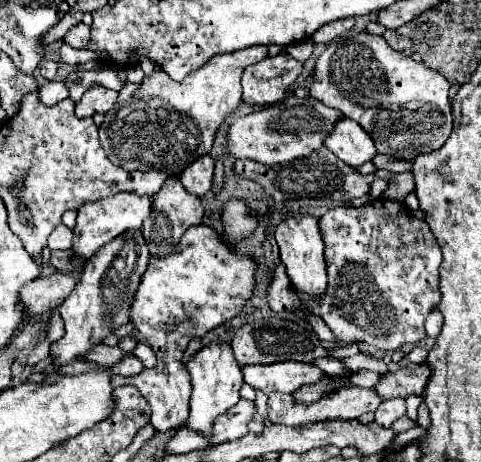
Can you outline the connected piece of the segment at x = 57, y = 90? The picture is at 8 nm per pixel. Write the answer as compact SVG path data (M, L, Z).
M52 80L52 82L46 82L38 90L38 96L40 96L40 102L44 106L54 106L54 104L58 104L58 102L62 102L62 100L68 98L68 90L66 90L66 86L62 82Z

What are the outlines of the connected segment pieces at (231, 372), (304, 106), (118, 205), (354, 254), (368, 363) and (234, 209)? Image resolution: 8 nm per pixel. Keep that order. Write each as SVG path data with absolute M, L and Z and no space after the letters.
M212 344L204 346L200 352L192 356L188 362L188 374L190 374L190 384L192 384L192 394L190 394L190 414L184 422L186 428L202 432L206 438L212 436L212 426L218 416L226 414L230 406L234 406L240 400L240 386L242 386L242 370L230 350L230 344Z
M288 96L280 104L236 118L228 130L226 150L234 158L250 158L266 166L304 158L324 146L326 136L330 134L330 130L334 130L334 126L342 120L342 116L344 114L340 110L324 106L316 98Z
M120 192L96 202L86 202L86 206L78 208L78 220L74 226L74 240L72 240L74 254L90 258L90 254L94 254L98 248L102 248L104 244L108 244L112 238L120 236L122 232L140 230L144 220L152 212L152 204L154 204L152 196L138 196L130 192Z
M380 198L360 208L334 208L318 220L318 226L326 244L324 254L328 264L328 292L318 306L314 306L314 302L306 302L306 298L300 298L308 310L318 314L342 344L368 344L382 352L394 352L402 346L416 346L424 340L424 320L438 308L440 302L438 268L442 262L442 254L430 234L428 224L414 218L404 202Z
M356 354L356 356L350 356L350 358L344 358L342 360L350 370L360 370L360 368L368 368L368 370L374 370L374 372L388 372L388 366L382 362L382 360L376 360L376 358L370 358L366 354Z
M230 200L224 206L224 214L222 214L222 222L224 222L224 242L228 242L230 246L238 246L238 240L246 238L258 224L256 216L250 216L248 208L244 202L240 200Z

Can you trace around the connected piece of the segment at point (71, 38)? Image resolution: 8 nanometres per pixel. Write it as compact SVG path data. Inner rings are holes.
M80 22L76 28L72 28L72 30L64 36L64 42L68 42L68 44L74 46L74 48L84 48L86 42L88 42L88 38L90 38L90 28L88 28L84 22Z

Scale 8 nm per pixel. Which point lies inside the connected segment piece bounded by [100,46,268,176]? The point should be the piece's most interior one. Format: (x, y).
(160, 124)

